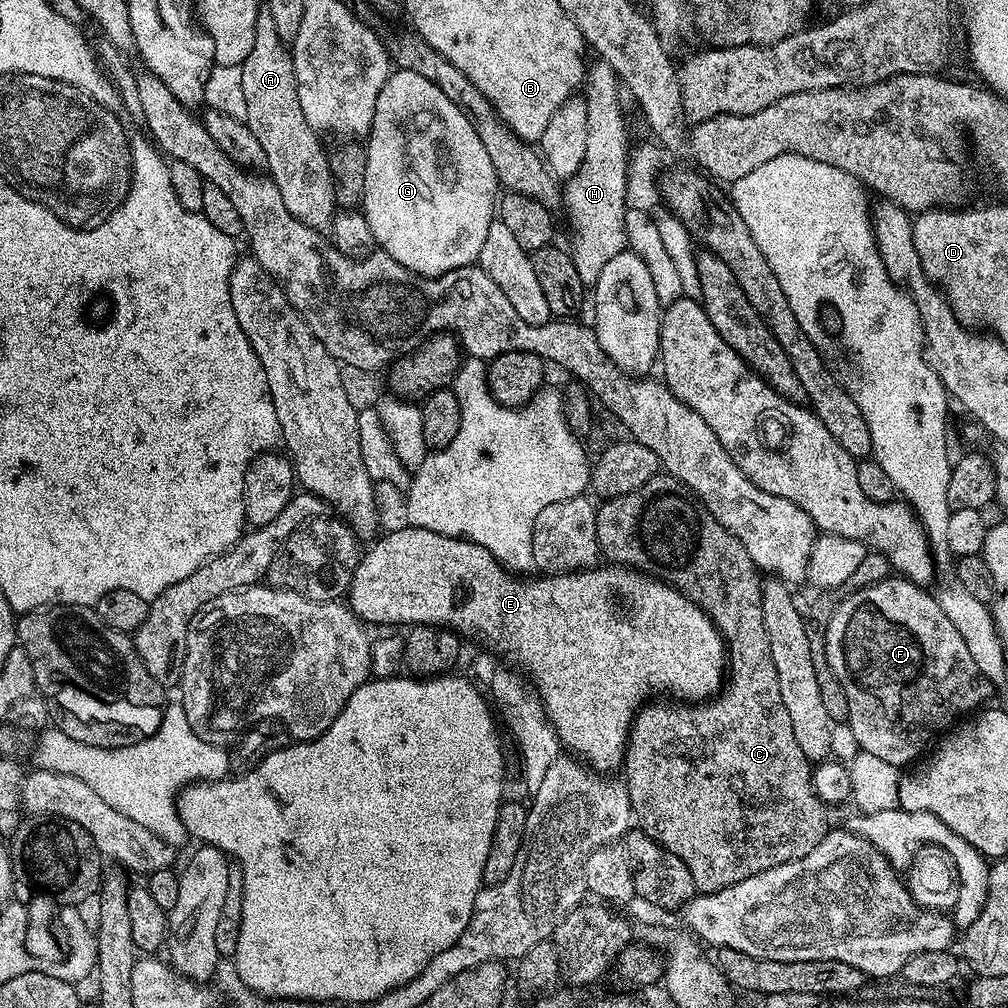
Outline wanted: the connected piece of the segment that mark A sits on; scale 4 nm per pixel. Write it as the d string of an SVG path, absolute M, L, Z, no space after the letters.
M261 10L256 23L254 46L240 65L242 91L246 98L248 119L263 153L266 154L267 175L276 183L282 194L282 206L306 226L316 232L327 233L332 227L332 217L337 213L336 182L332 178L329 153L320 145L321 137L306 122L302 105L298 103L298 86L294 78L291 51L274 30L274 18L267 10Z

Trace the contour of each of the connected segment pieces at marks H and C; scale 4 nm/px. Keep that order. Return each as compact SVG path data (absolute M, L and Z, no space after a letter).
M597 59L595 63L587 65L586 83L582 88L586 101L586 154L580 169L567 177L562 188L562 208L568 211L572 236L576 239L572 261L586 282L595 282L606 262L628 248L626 188L630 141L628 128L624 125L624 108L620 105L622 85L605 60Z
M661 474L654 477L650 482L646 482L646 486L638 486L638 490L630 490L630 494L622 494L613 500L605 500L597 507L596 547L602 553L603 559L604 556L608 559L605 561L611 562L616 566L634 568L638 572L651 574L653 577L663 580L665 584L671 584L673 588L677 588L678 591L680 591L683 596L687 596L689 600L693 600L694 603L714 621L720 635L724 638L724 647L726 649L726 683L724 687L720 689L719 693L712 697L710 702L664 702L668 704L652 704L653 702L648 702L641 707L636 717L632 720L632 729L628 732L628 744L624 748L622 772L628 775L626 787L628 790L628 797L632 803L632 814L635 823L638 825L639 831L645 832L650 838L654 838L658 841L663 848L670 850L670 854L674 854L678 858L682 858L682 862L686 862L686 870L690 870L690 878L694 878L694 886L696 887L697 893L700 894L705 892L717 892L723 888L729 888L738 882L742 882L746 878L750 878L754 874L762 874L774 866L782 866L788 860L797 860L799 856L810 854L810 850L814 850L814 846L818 846L818 842L822 842L822 838L830 830L830 824L828 824L829 809L826 807L824 801L818 798L818 794L814 790L814 786L812 785L813 765L806 758L806 754L802 754L802 749L798 746L798 741L794 739L794 726L790 726L790 714L786 714L786 706L782 706L782 694L778 690L778 670L774 670L774 658L770 658L770 642L766 638L766 626L762 622L762 576L755 562L750 558L750 554L746 554L742 542L738 542L738 538L734 538L734 534L730 534L730 530L726 530L726 526L722 526L722 522L718 522L718 518L714 518L714 514L710 514L710 510L706 510L704 503L702 503L686 485L682 482L678 482L672 476Z

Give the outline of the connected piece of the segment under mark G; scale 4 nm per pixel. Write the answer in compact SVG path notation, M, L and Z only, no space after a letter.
M396 70L388 77L378 94L378 102L374 106L374 122L366 137L366 178L364 179L364 199L362 211L366 222L370 222L370 234L374 234L376 248L390 254L394 262L402 262L406 270L419 276L441 276L455 268L466 268L475 265L480 258L482 242L486 242L486 230L490 230L492 221L498 212L498 181L494 174L494 165L490 163L490 154L486 154L486 146L478 134L474 134L474 126L470 126L470 118L434 86L422 78L422 74L414 74L410 70Z

